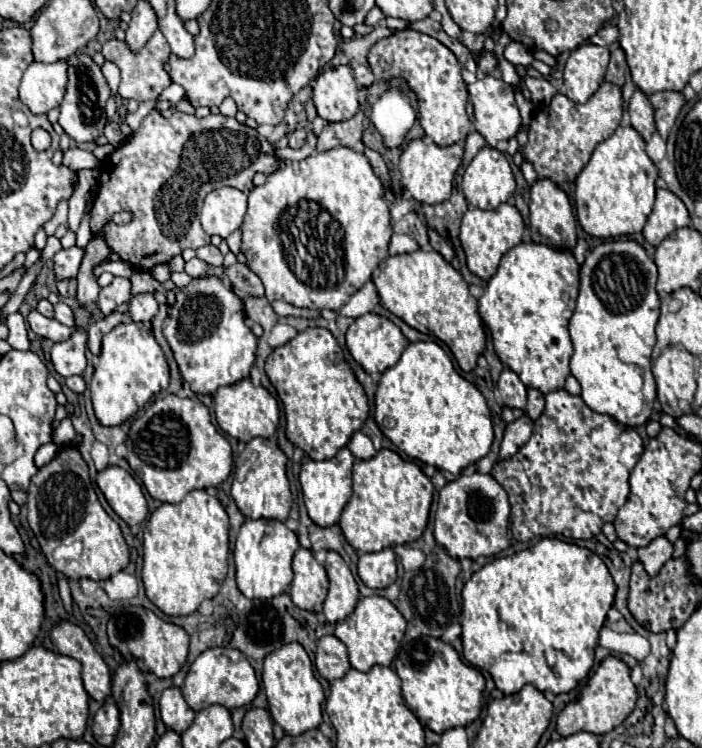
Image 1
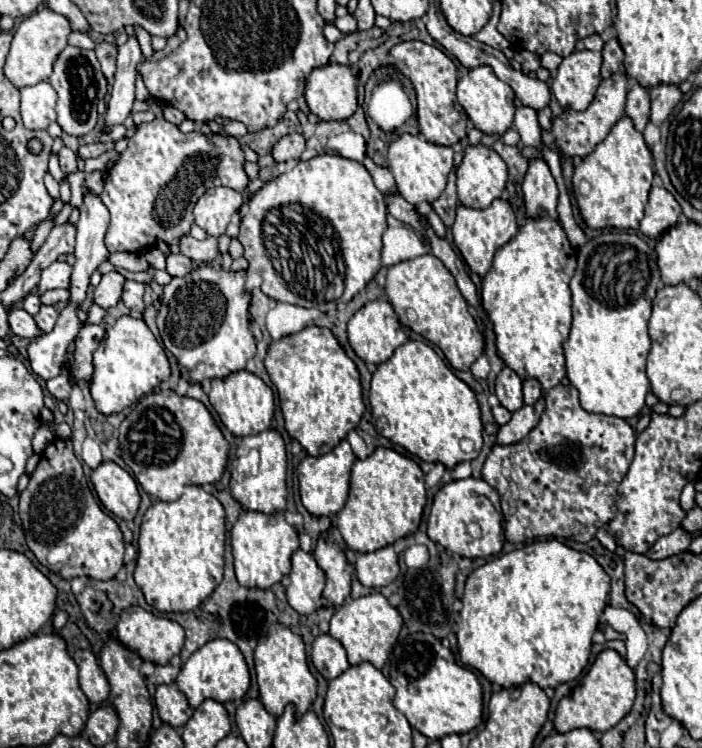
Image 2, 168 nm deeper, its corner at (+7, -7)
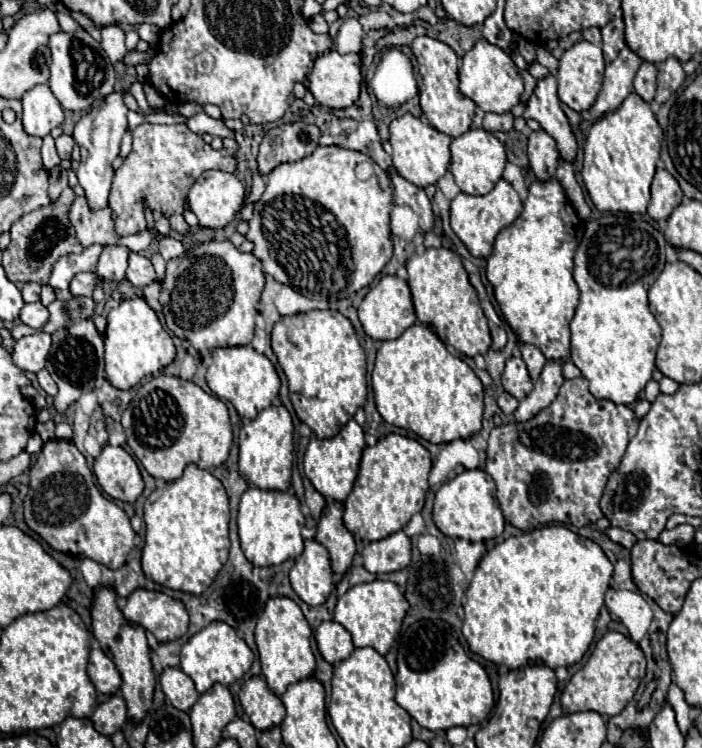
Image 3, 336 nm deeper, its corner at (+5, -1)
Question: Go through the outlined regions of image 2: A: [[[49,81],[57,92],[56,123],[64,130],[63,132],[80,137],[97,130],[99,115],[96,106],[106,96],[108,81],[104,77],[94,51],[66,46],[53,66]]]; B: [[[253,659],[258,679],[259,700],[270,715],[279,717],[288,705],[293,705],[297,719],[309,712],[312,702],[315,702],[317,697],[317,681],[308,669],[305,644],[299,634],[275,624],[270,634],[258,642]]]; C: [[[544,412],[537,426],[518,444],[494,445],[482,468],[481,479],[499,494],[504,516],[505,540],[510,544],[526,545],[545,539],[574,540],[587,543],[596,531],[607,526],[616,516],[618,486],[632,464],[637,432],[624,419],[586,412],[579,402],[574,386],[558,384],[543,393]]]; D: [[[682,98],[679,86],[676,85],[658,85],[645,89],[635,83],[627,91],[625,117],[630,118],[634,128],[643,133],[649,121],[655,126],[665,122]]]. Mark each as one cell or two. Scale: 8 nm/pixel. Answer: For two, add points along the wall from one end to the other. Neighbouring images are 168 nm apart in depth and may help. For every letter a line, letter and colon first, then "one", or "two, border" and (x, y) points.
A: one
B: one
C: one
D: two, border (647, 89), (650, 102), (650, 120)

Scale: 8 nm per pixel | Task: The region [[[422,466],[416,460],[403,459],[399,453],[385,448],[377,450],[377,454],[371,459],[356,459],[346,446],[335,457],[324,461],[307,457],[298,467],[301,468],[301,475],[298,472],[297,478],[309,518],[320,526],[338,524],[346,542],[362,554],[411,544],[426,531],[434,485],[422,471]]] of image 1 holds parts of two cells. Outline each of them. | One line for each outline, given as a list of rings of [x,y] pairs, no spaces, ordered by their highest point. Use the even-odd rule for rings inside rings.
[[[343,447],[335,457],[317,461],[306,458],[298,469],[301,468],[301,475],[298,472],[297,478],[300,483],[300,490],[305,500],[306,510],[309,518],[320,526],[330,526],[338,524],[341,512],[349,501],[352,491],[352,467],[356,461],[353,452],[349,448]]]
[[[391,449],[377,450],[371,459],[356,459],[352,467],[352,491],[349,501],[341,512],[338,525],[344,539],[360,554],[381,551],[387,547],[405,545],[421,538],[428,524],[429,508],[433,500],[434,485],[422,471],[421,463],[403,459]]]

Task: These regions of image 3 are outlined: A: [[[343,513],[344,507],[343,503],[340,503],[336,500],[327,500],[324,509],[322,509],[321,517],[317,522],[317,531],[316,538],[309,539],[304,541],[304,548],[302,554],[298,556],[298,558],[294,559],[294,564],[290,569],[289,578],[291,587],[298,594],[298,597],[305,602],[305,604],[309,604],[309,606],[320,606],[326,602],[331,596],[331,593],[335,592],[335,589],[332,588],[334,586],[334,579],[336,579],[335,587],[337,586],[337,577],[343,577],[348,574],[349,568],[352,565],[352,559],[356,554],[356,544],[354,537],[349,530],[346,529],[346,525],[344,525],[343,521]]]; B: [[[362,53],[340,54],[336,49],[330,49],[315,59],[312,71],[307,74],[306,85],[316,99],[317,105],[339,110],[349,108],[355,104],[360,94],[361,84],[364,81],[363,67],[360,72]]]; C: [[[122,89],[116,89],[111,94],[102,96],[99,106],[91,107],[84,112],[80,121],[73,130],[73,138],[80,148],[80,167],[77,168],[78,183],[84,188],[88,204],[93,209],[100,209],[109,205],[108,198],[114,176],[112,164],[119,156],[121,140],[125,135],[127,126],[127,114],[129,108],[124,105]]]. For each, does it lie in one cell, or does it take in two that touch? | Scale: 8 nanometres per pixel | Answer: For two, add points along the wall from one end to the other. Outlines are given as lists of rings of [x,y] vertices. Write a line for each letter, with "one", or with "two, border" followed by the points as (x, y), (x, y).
A: two, border (315, 538), (327, 549), (331, 569), (336, 577)
B: one
C: one

